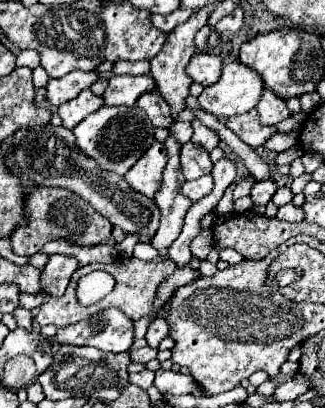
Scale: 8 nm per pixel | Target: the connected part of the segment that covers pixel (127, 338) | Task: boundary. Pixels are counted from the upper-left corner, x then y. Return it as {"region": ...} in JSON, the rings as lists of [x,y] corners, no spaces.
{"region":[[[109,308],[97,314],[97,322],[81,320],[77,324],[57,328],[59,344],[95,346],[105,352],[127,352],[133,342],[133,322],[119,310]]]}

